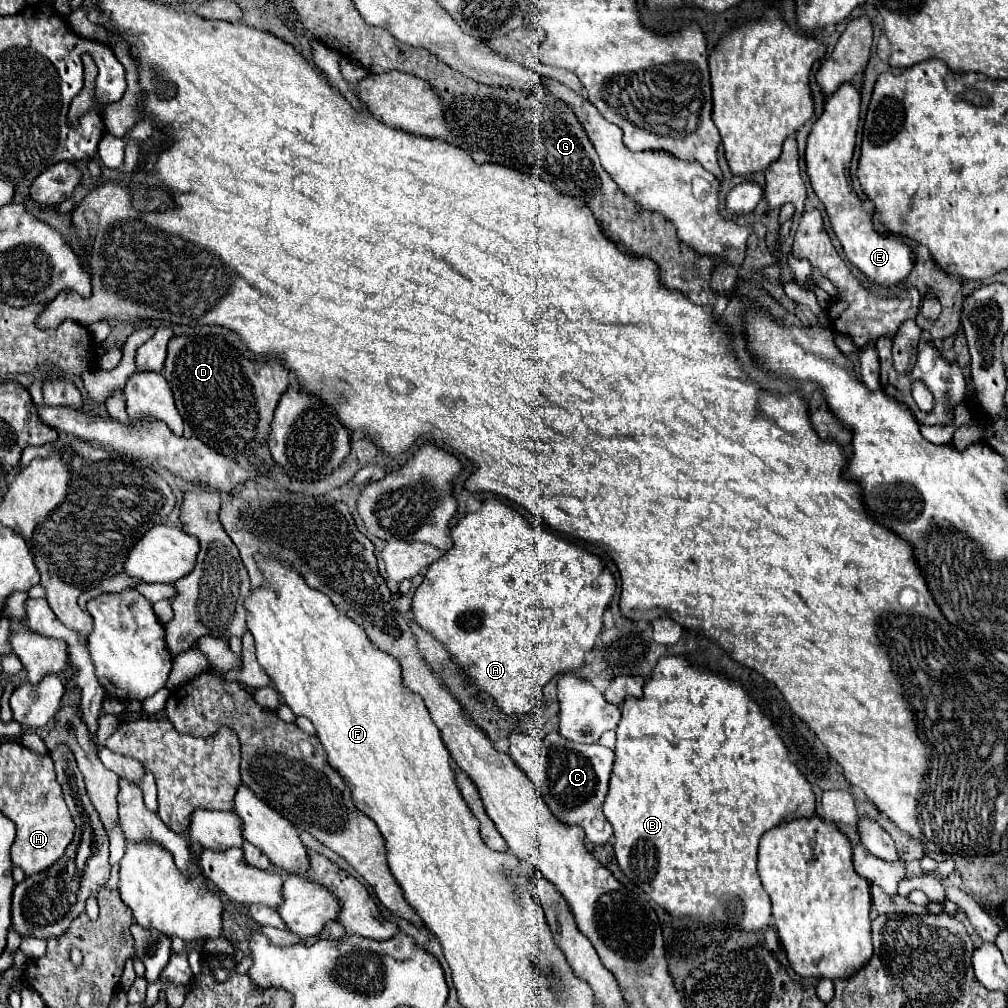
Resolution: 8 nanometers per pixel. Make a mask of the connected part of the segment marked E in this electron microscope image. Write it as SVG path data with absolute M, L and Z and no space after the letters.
M845 83L841 91L835 91L827 101L823 115L815 121L805 149L805 171L811 181L811 187L819 201L825 205L827 217L831 221L831 229L835 237L839 239L847 259L877 287L889 289L905 281L913 269L911 249L895 239L895 237L883 237L873 229L871 215L861 211L859 199L851 189L849 179L849 163L855 149L855 135L857 135L857 123L859 123L859 87L855 83Z

